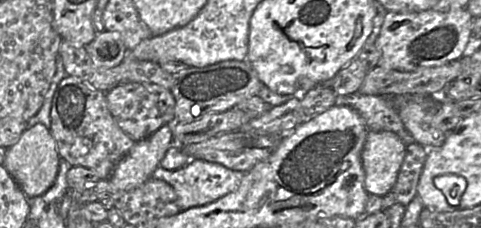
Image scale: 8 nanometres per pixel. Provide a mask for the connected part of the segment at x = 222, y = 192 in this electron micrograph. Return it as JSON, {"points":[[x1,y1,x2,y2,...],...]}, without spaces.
{"points":[[196,159,178,170,166,170,159,166,153,172,152,177,163,180,173,187,176,193,177,205,181,211,184,211,192,207,210,204,236,191,245,173,228,169,218,163]]}

